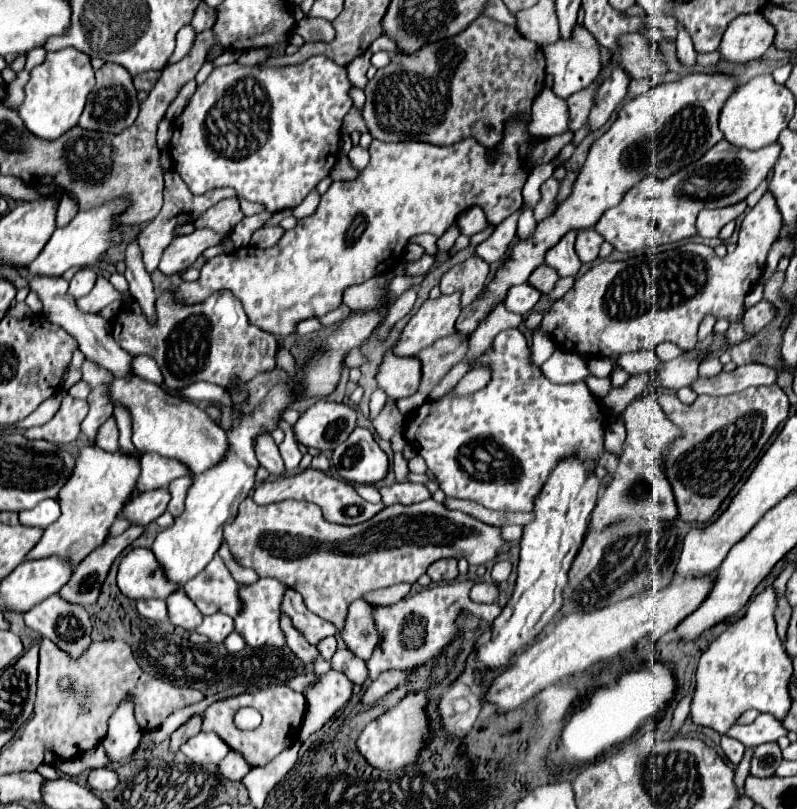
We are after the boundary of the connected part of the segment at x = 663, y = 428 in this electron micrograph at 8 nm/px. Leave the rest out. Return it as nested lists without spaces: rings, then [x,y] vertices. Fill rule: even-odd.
[[[653,394],[633,400],[621,412],[621,418],[625,420],[627,438],[623,442],[619,464],[589,518],[589,526],[597,532],[601,532],[601,528],[617,524],[619,520],[625,520],[627,516],[655,514],[655,518],[659,520],[673,520],[679,516],[671,484],[667,482],[667,476],[663,472],[663,456],[671,440],[679,438],[679,428],[667,420]]]

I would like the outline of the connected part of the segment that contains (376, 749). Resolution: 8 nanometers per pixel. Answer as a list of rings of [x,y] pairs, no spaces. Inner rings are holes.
[[[423,688],[419,692],[409,692],[403,696],[393,708],[389,708],[383,716],[379,716],[375,722],[367,724],[365,730],[357,738],[357,750],[359,754],[379,770],[397,770],[415,764],[419,752],[433,740],[429,730],[429,718],[425,712],[429,688]]]

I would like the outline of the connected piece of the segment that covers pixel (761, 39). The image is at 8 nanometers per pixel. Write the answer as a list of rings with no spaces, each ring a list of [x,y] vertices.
[[[761,12],[743,14],[729,24],[721,40],[721,58],[733,64],[747,64],[759,60],[773,44],[775,28],[765,20]]]

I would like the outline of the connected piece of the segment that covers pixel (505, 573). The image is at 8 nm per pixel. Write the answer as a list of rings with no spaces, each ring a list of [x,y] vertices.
[[[507,560],[497,562],[497,564],[493,566],[493,570],[491,570],[491,578],[493,578],[493,582],[495,582],[495,584],[499,584],[499,582],[507,580],[507,578],[509,578],[509,574],[511,574],[511,564],[509,564]]]

